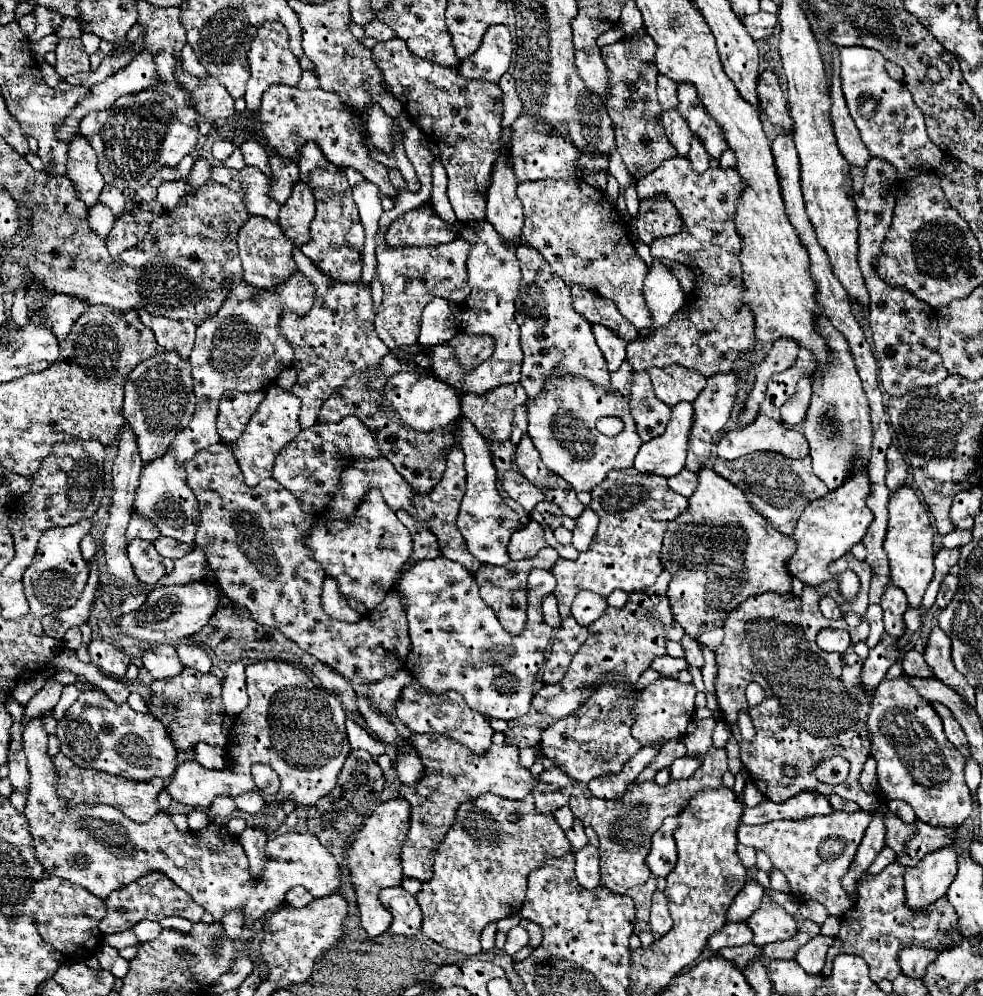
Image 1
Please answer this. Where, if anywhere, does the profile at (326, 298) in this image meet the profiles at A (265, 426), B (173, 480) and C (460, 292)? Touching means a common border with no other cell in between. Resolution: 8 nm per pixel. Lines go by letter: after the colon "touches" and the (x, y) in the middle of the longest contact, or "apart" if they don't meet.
A: touches (300, 408)
B: touches (297, 312)
C: touches (378, 334)

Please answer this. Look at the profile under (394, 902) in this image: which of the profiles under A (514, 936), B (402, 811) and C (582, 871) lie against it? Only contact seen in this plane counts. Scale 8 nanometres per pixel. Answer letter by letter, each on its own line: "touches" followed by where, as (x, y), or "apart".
A: apart
B: touches (384, 905)
C: apart

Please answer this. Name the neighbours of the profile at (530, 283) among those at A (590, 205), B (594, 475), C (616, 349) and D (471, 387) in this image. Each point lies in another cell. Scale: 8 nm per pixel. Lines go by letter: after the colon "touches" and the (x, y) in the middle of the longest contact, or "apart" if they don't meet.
A: touches (546, 261)
B: touches (576, 376)
C: touches (599, 348)
D: touches (514, 313)

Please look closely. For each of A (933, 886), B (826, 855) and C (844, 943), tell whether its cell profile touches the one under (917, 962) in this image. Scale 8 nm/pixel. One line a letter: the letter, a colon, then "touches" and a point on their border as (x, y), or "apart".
A: apart
B: apart
C: touches (914, 945)

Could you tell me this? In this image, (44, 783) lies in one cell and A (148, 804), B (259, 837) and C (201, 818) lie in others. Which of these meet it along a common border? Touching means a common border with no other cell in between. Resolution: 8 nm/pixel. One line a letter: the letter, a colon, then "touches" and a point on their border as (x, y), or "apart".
A: touches (93, 803)
B: touches (248, 862)
C: touches (199, 829)

